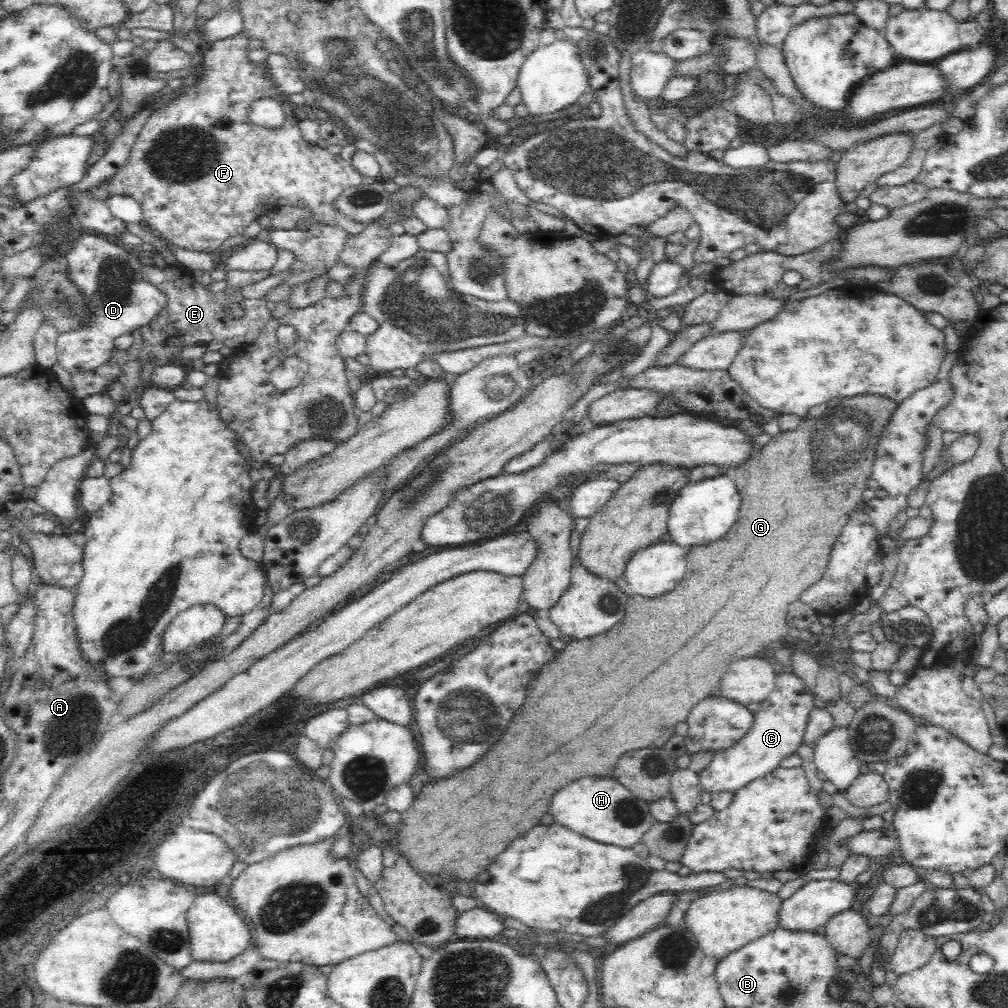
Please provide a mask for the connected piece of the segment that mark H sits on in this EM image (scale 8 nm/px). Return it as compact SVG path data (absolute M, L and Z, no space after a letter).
M584 776L560 787L549 804L554 823L561 824L596 842L622 848L632 848L642 842L642 836L652 824L649 801L638 798L613 777Z

